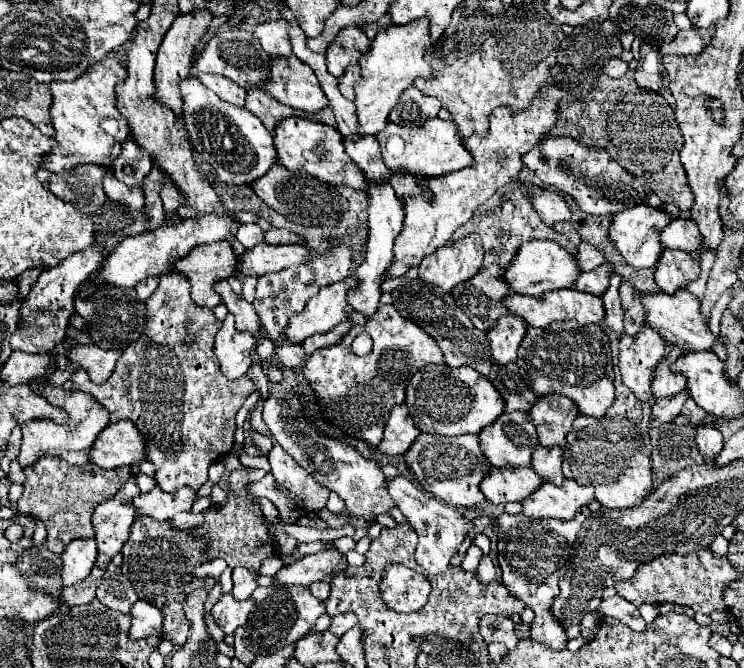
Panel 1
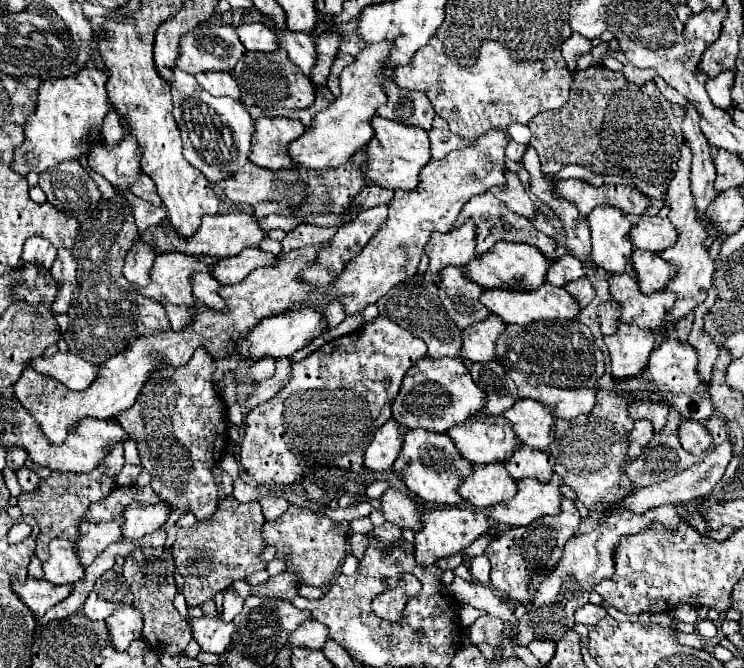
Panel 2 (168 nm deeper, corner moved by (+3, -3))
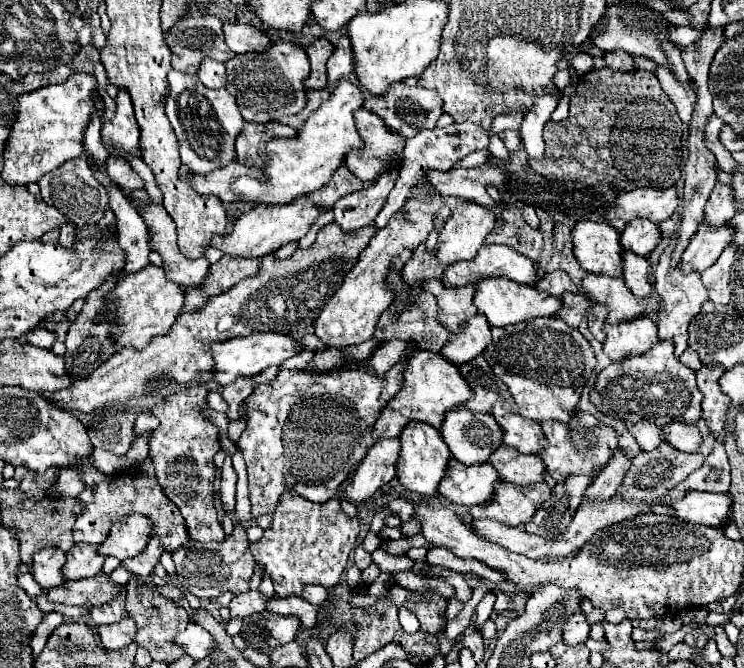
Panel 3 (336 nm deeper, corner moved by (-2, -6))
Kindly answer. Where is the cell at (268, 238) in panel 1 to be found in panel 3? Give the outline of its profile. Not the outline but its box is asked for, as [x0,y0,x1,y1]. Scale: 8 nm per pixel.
[332,171,398,233]

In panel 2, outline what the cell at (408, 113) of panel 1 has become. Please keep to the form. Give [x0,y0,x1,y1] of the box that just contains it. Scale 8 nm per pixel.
[377,80,435,130]

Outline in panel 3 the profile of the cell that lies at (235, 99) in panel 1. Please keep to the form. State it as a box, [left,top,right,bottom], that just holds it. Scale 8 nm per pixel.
[198,61,226,89]

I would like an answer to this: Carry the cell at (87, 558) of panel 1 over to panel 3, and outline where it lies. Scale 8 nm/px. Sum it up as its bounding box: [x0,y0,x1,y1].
[32,547,66,589]

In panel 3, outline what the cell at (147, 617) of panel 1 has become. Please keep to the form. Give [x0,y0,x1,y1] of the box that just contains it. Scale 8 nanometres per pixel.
[98,617,138,651]

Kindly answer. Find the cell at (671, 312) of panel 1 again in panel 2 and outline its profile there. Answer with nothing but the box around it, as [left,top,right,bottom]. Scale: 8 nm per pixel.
[607,274,675,334]

